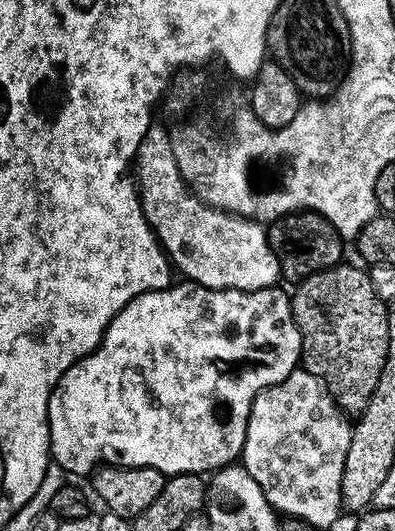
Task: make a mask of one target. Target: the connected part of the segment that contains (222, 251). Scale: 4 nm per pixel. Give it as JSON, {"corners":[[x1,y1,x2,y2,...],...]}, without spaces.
{"corners":[[159,120,152,121,135,153,133,174,137,179,139,199,151,231,155,233,163,250,171,260,172,267,183,273,182,277,198,286,214,290,264,290,280,281,279,261,267,239,264,223,254,222,240,214,234,214,211,206,203,201,183,178,173,152,173,134,170,134]]}

